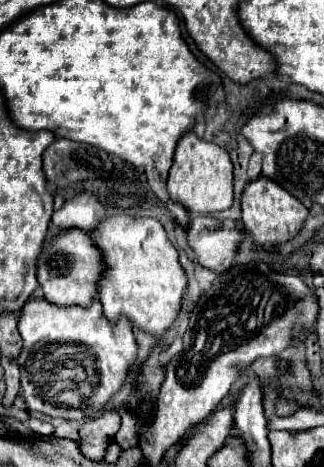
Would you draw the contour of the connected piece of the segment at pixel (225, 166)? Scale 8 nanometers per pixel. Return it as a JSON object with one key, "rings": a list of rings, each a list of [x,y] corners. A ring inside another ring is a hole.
{"rings":[[[193,132],[185,134],[185,138],[181,138],[175,150],[175,160],[167,178],[167,192],[169,198],[175,204],[181,204],[189,214],[215,214],[215,212],[229,210],[233,204],[233,164],[229,160],[229,154],[217,144],[199,140]]]}

